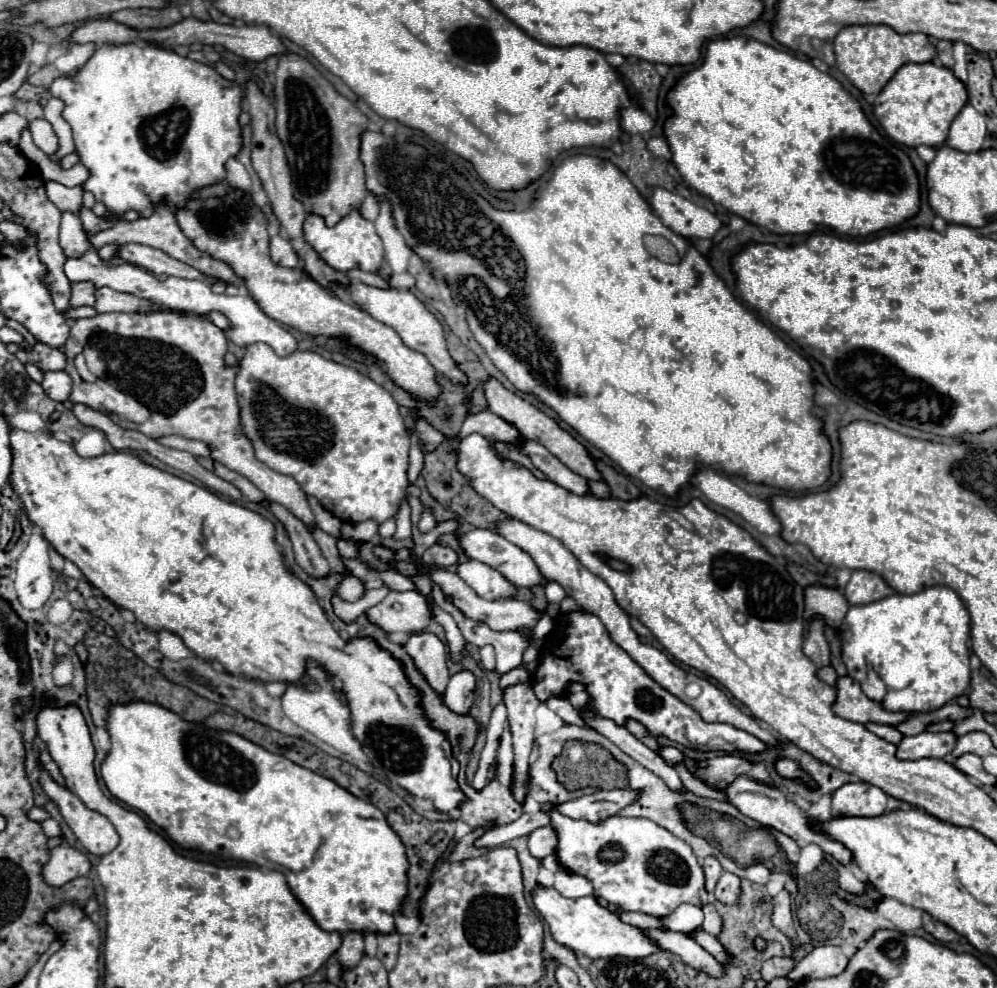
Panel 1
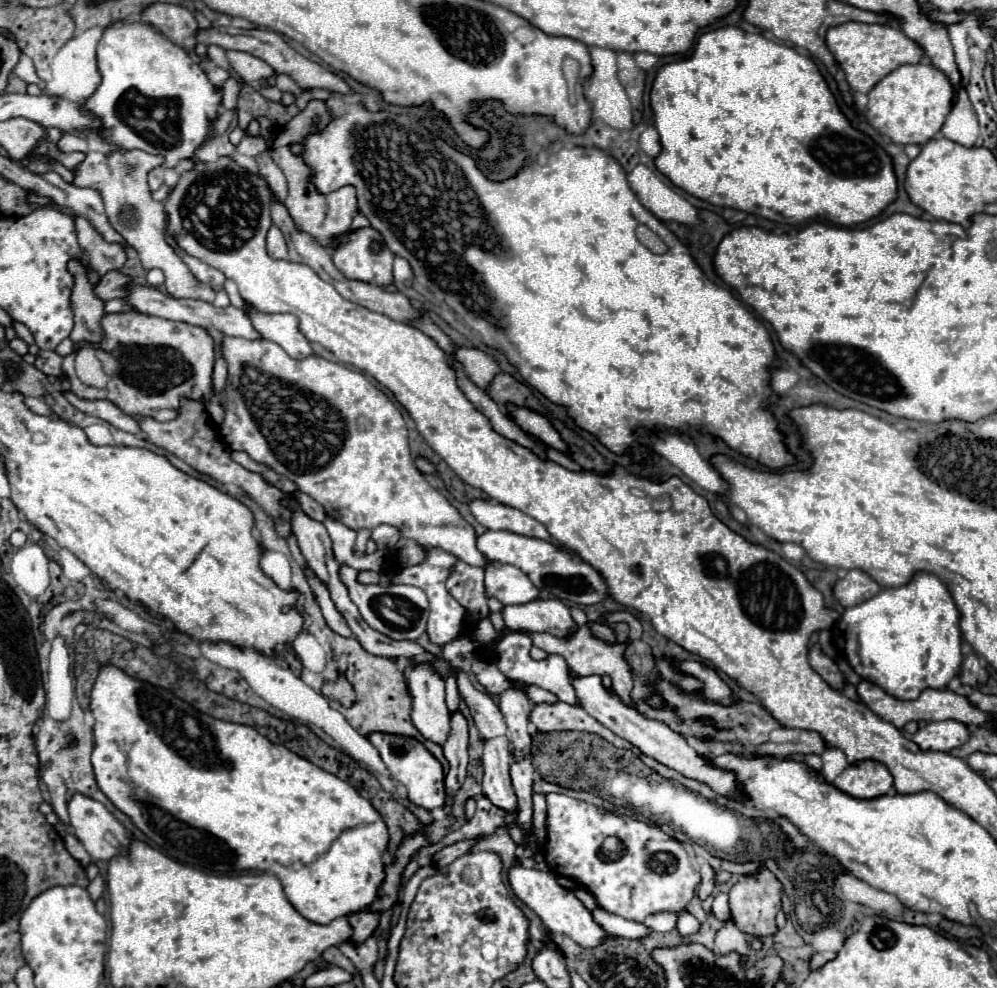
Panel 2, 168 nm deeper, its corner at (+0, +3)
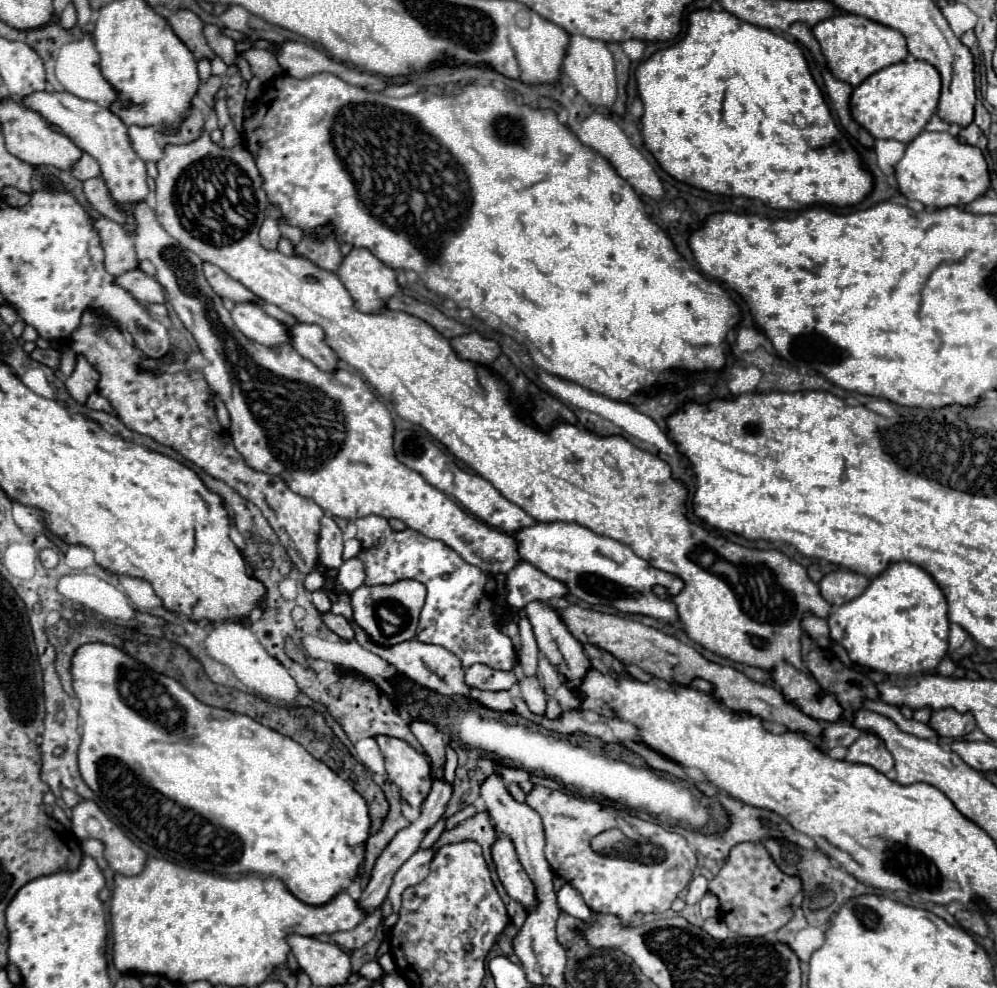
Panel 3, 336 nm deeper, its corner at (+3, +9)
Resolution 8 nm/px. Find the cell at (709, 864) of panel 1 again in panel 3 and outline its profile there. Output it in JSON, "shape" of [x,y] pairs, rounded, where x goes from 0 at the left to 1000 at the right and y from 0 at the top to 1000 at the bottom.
{"shape":[[[695,888],[693,894],[691,894],[691,900],[689,900],[689,916],[697,916],[703,912],[703,908],[709,904],[709,896],[711,892],[707,888]]]}

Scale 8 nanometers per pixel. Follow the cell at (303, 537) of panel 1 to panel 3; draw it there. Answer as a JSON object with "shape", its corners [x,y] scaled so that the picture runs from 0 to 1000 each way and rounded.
{"shape":[[[326,620],[326,622],[324,622],[324,629],[326,629],[326,633],[328,633],[334,641],[338,641],[342,647],[346,647],[346,649],[354,649],[354,647],[356,647],[356,639],[354,639],[352,631],[350,631],[346,624],[334,622],[334,620]]]}

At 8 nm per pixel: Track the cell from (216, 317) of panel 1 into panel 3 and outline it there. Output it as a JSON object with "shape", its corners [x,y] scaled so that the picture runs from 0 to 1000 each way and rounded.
{"shape":[[[238,307],[234,313],[234,325],[248,343],[258,345],[266,351],[276,351],[292,345],[290,331],[270,321],[260,309]]]}

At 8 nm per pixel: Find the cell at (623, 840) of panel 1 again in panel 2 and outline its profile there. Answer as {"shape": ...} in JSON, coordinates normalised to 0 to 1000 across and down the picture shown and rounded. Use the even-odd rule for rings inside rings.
{"shape":[[[550,803],[548,811],[550,811],[550,849],[544,863],[548,867],[550,880],[556,886],[570,888],[584,896],[586,900],[590,900],[606,922],[622,926],[626,930],[646,932],[648,926],[682,922],[692,914],[692,910],[698,904],[698,898],[702,896],[702,876],[698,871],[692,853],[678,851],[676,847],[668,845],[660,835],[640,831],[628,825],[618,825],[614,821],[608,821],[604,817],[598,817],[594,813],[570,805]],[[610,847],[618,847],[622,857],[608,857],[606,861],[606,851]]]}

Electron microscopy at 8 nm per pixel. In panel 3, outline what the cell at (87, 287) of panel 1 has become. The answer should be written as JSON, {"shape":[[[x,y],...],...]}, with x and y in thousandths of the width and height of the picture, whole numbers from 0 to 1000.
{"shape":[[[133,272],[117,280],[117,286],[127,293],[141,307],[165,307],[165,295],[155,280],[149,280],[141,272]]]}

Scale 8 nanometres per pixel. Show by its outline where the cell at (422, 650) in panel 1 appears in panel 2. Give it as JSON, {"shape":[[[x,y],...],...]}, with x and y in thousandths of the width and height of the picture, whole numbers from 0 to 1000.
{"shape":[[[409,673],[407,687],[413,703],[413,732],[427,746],[445,752],[451,740],[445,685],[433,673]]]}

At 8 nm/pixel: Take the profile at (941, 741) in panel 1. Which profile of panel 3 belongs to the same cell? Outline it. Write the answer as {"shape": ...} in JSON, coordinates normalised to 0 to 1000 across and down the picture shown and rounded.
{"shape":[[[956,716],[936,720],[932,734],[944,746],[956,746],[956,748],[968,746],[970,742],[974,742],[980,736],[980,732],[978,732],[978,728],[976,728],[974,722],[962,722]]]}

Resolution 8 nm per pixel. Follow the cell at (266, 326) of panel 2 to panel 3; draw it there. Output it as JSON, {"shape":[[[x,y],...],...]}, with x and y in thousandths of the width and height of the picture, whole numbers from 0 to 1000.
{"shape":[[[298,327],[290,335],[292,335],[292,349],[296,351],[296,355],[300,359],[314,365],[322,376],[338,376],[340,361],[328,349],[326,337],[324,337],[322,331]]]}

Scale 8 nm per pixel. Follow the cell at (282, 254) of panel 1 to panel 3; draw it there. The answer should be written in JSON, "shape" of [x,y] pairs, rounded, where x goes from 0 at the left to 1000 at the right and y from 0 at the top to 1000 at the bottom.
{"shape":[[[266,222],[264,228],[262,228],[262,234],[260,234],[260,244],[266,252],[278,252],[278,246],[282,242],[282,236],[280,236],[280,230],[278,230],[278,224],[276,222]]]}

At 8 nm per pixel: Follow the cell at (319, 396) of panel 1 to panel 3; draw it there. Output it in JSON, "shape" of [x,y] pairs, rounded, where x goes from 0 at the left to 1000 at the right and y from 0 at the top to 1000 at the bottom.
{"shape":[[[139,205],[139,207],[135,210],[135,228],[137,228],[137,236],[133,238],[133,242],[135,242],[135,250],[137,250],[137,260],[139,260],[139,262],[149,262],[149,264],[155,268],[155,272],[157,272],[157,278],[155,278],[155,280],[157,280],[157,284],[165,290],[168,301],[170,301],[170,307],[174,309],[174,313],[176,313],[178,321],[184,325],[184,329],[192,335],[192,339],[196,341],[196,345],[198,345],[198,349],[200,349],[204,361],[208,363],[208,369],[206,369],[206,373],[204,373],[204,382],[206,382],[206,386],[210,388],[212,396],[214,396],[216,400],[222,402],[222,406],[226,408],[226,412],[228,412],[230,418],[232,418],[232,434],[230,434],[230,438],[232,438],[232,444],[234,444],[236,454],[244,461],[246,469],[248,469],[250,473],[254,473],[256,477],[264,477],[264,479],[270,479],[270,481],[280,481],[282,485],[286,485],[286,489],[290,491],[292,497],[296,497],[296,499],[300,499],[300,501],[304,501],[304,503],[314,505],[314,507],[316,507],[326,519],[330,519],[330,521],[344,523],[344,525],[350,525],[350,527],[352,527],[352,525],[360,525],[360,523],[368,523],[368,521],[380,521],[380,523],[388,523],[388,525],[396,523],[396,525],[402,525],[408,533],[412,533],[412,535],[424,539],[426,544],[444,548],[444,550],[450,552],[454,558],[458,558],[468,570],[478,572],[478,574],[482,574],[486,580],[492,582],[492,586],[490,586],[490,590],[488,590],[488,598],[494,600],[494,598],[496,598],[496,586],[494,586],[494,582],[498,582],[498,580],[509,580],[509,578],[513,578],[519,570],[523,570],[523,564],[521,564],[521,558],[519,558],[519,546],[517,546],[515,541],[509,541],[509,539],[505,539],[505,537],[498,537],[498,535],[486,531],[484,527],[480,527],[478,523],[466,519],[452,503],[448,503],[446,499],[442,499],[440,495],[436,495],[434,491],[430,491],[418,477],[414,477],[414,475],[410,475],[410,473],[406,473],[404,469],[398,467],[398,463],[396,463],[396,459],[394,459],[394,436],[396,436],[396,434],[394,434],[392,418],[390,418],[390,414],[372,398],[372,394],[366,390],[366,386],[362,386],[358,380],[354,380],[354,378],[350,378],[350,376],[344,376],[344,373],[340,373],[338,378],[326,378],[326,376],[318,373],[310,363],[302,361],[292,349],[266,351],[266,349],[260,349],[260,347],[248,343],[248,341],[238,333],[238,329],[234,327],[230,315],[224,311],[222,301],[210,290],[210,286],[208,286],[208,282],[206,282],[206,278],[204,278],[204,264],[202,264],[198,258],[194,258],[192,254],[188,256],[188,254],[186,254],[186,252],[159,228],[159,226],[157,226],[155,214],[153,214],[147,205]]]}

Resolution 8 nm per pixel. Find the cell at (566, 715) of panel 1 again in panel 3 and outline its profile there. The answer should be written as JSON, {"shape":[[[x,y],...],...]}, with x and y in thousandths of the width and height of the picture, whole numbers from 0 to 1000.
{"shape":[[[472,673],[466,679],[466,691],[480,699],[503,699],[513,697],[513,693],[519,691],[519,685],[515,679],[496,679],[486,673]]]}

